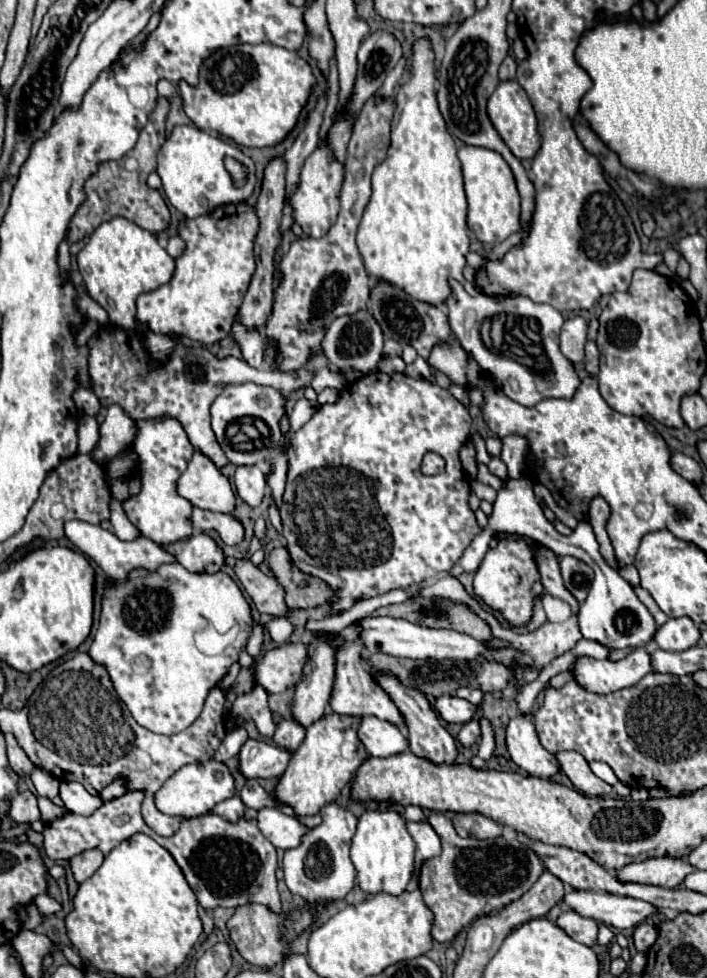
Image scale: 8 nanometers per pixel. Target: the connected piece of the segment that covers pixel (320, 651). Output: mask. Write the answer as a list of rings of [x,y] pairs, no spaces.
[[[318,635],[308,643],[308,659],[302,671],[302,679],[294,691],[294,703],[290,707],[294,719],[308,727],[324,715],[330,703],[330,691],[334,687],[334,659],[336,651],[318,639]]]

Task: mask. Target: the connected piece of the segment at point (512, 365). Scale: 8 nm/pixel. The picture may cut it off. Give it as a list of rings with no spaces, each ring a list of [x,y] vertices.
[[[458,281],[450,283],[452,295],[446,299],[450,327],[464,351],[476,359],[500,391],[524,407],[534,407],[550,397],[570,399],[574,395],[580,379],[560,351],[558,333],[564,317],[558,309],[526,297],[506,297],[502,303],[484,293],[470,297]]]

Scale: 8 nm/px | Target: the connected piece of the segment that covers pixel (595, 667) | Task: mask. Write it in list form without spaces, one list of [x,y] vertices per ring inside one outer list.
[[[644,649],[632,651],[630,655],[618,661],[612,659],[598,661],[580,655],[568,669],[568,673],[580,687],[598,695],[608,695],[626,687],[634,687],[650,671],[652,671],[650,655]]]

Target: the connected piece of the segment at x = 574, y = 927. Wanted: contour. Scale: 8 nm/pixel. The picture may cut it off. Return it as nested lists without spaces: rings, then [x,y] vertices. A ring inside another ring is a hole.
[[[564,911],[558,919],[556,925],[562,927],[574,941],[584,943],[584,945],[596,945],[596,935],[598,935],[598,925],[590,917],[582,917],[576,911]]]

